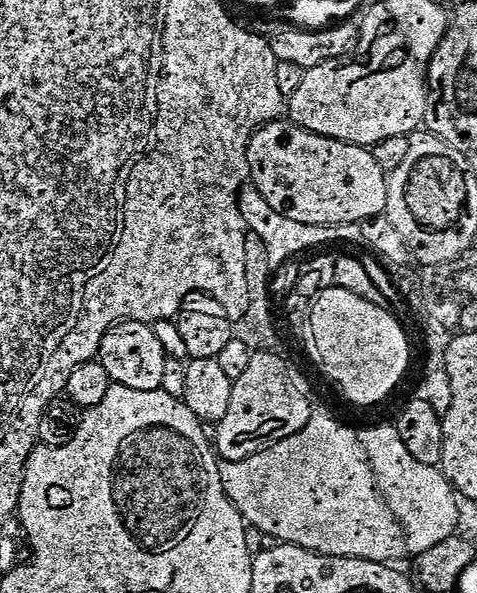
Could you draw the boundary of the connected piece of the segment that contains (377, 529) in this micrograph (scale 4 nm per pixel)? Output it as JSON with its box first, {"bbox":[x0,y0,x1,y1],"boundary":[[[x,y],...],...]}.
{"bbox":[221,413,459,565],"boundary":[[[317,413],[295,437],[279,441],[279,445],[247,457],[247,461],[222,462],[221,480],[227,497],[250,528],[258,527],[273,538],[270,540],[294,543],[320,555],[393,565],[398,562],[396,559],[412,560],[427,553],[427,549],[449,539],[458,530],[459,496],[453,484],[438,468],[415,461],[393,425],[356,431],[329,415]]]}

